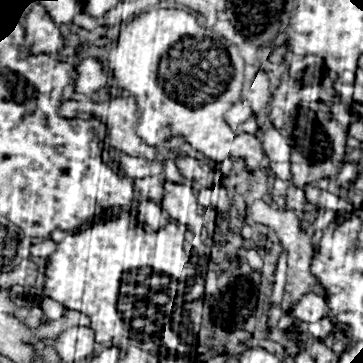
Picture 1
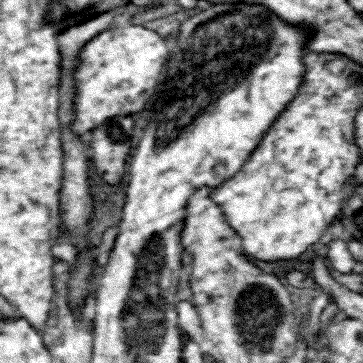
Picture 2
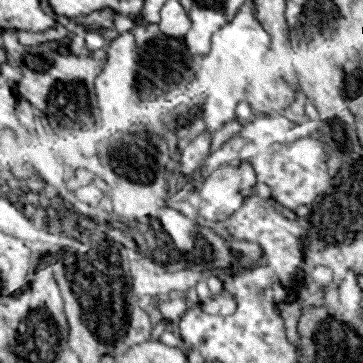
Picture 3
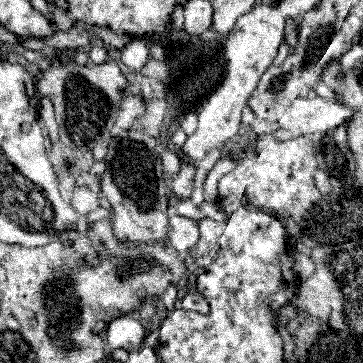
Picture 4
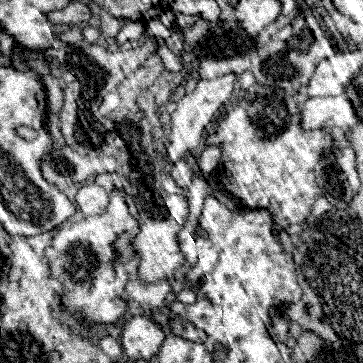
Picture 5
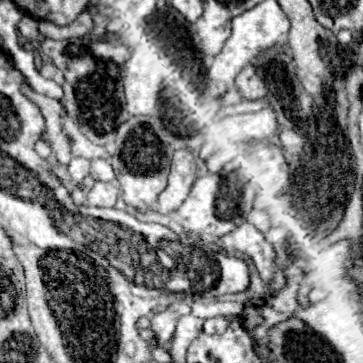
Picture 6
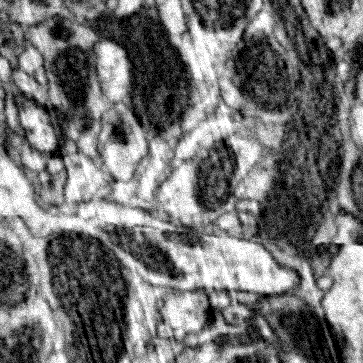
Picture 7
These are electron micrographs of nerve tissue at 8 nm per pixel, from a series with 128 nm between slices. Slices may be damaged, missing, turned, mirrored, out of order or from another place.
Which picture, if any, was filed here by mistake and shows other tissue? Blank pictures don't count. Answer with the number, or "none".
2

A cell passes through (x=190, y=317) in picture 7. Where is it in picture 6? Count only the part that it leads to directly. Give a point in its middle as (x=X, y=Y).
(x=163, y=325)

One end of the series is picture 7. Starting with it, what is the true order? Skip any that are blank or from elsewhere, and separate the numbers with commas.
7, 6, 3, 4, 5, 1

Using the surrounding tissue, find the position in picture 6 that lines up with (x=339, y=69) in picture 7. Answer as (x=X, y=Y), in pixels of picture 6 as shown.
(x=349, y=60)

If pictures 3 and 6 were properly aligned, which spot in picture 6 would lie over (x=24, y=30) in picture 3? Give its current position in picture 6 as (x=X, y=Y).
(x=54, y=28)

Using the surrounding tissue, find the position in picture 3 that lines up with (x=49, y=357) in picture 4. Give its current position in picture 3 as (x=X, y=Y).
(x=79, y=332)

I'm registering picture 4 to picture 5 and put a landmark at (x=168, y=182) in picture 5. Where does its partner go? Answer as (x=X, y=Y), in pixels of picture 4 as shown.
(x=170, y=211)

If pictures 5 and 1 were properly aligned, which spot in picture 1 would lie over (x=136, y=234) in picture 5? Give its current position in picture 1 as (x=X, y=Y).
(x=183, y=134)

